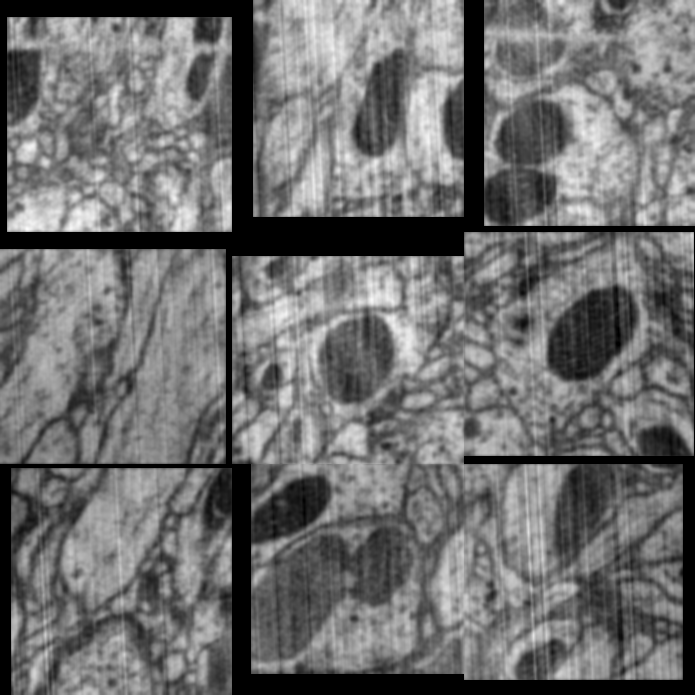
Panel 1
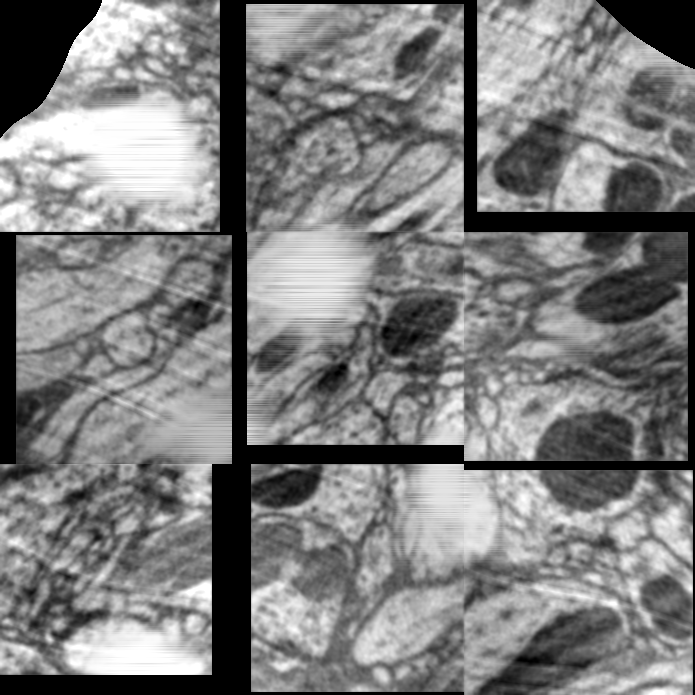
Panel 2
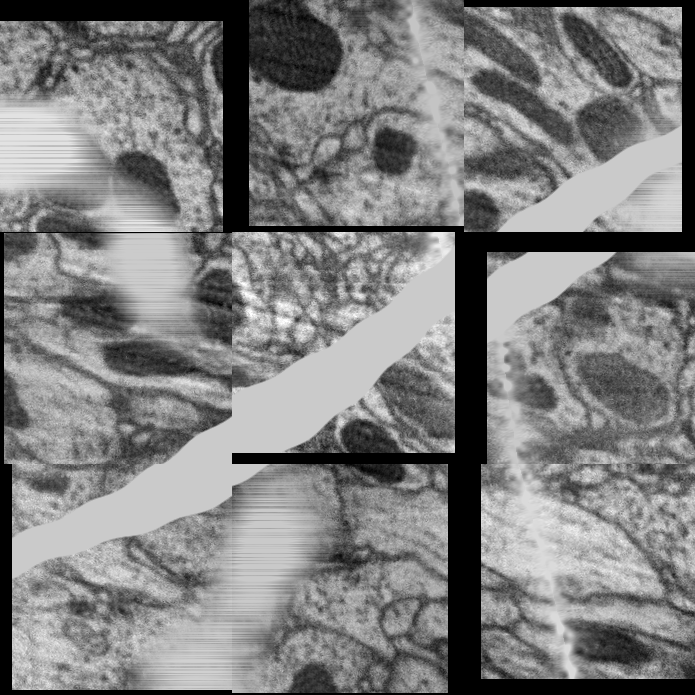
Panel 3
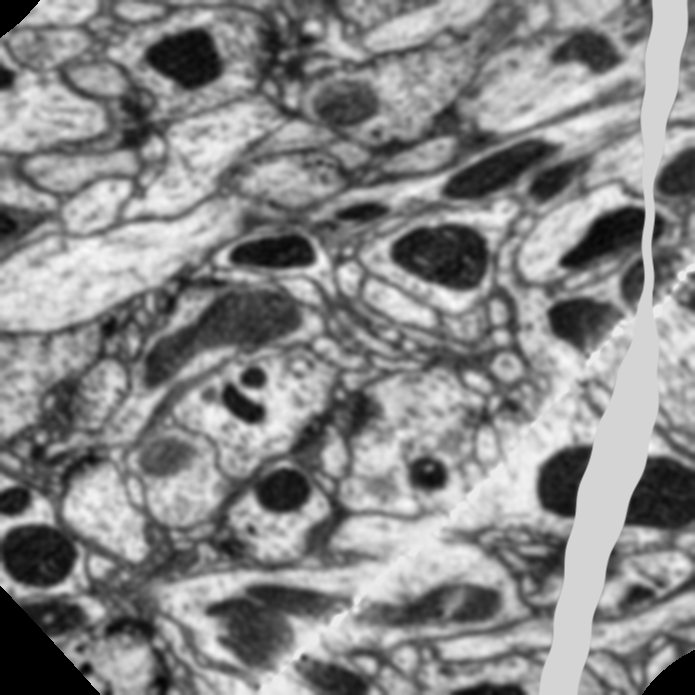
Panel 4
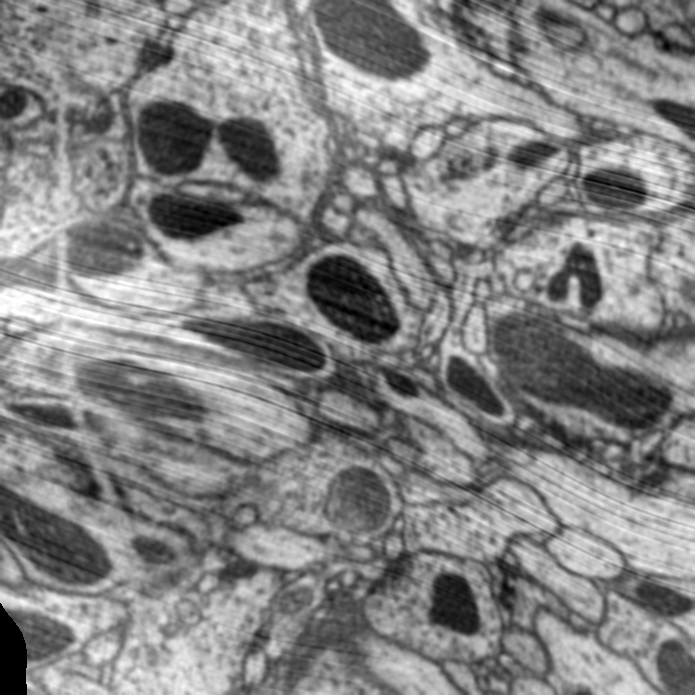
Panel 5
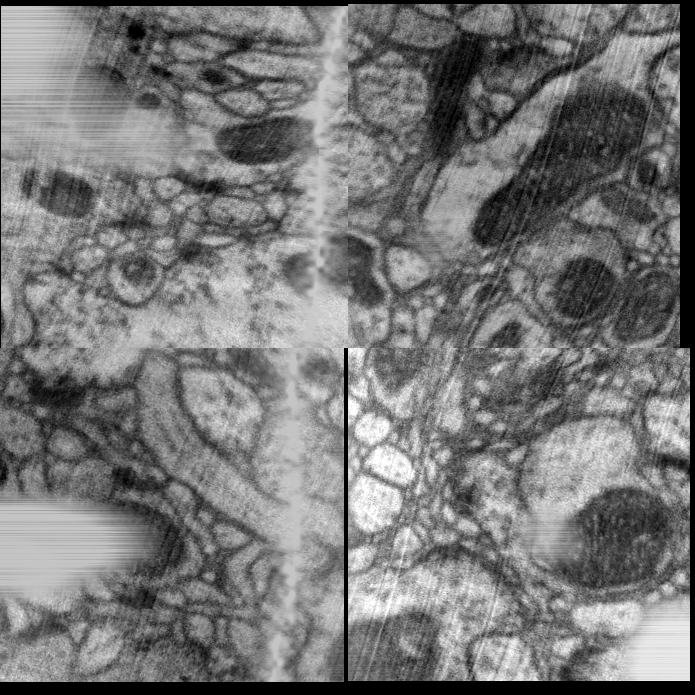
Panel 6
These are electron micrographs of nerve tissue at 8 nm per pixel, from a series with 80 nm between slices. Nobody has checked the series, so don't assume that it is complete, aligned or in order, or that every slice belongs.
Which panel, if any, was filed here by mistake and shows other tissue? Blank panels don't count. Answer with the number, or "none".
6

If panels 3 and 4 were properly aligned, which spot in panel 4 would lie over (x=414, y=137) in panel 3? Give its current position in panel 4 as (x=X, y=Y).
(x=417, y=494)

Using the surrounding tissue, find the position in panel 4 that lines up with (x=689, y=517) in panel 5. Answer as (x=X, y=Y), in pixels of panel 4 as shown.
(x=55, y=318)

